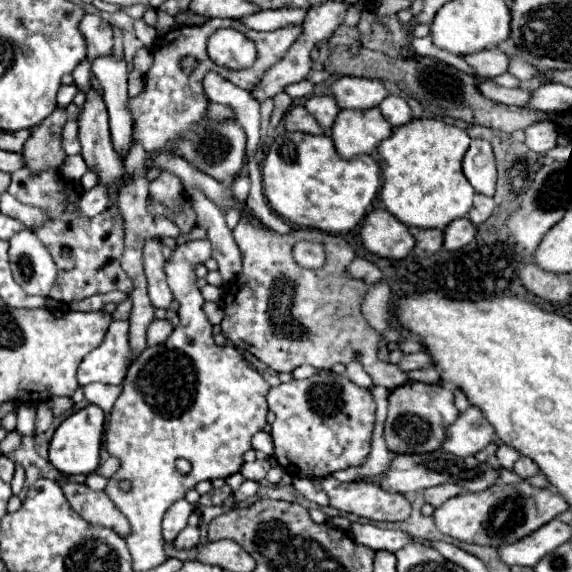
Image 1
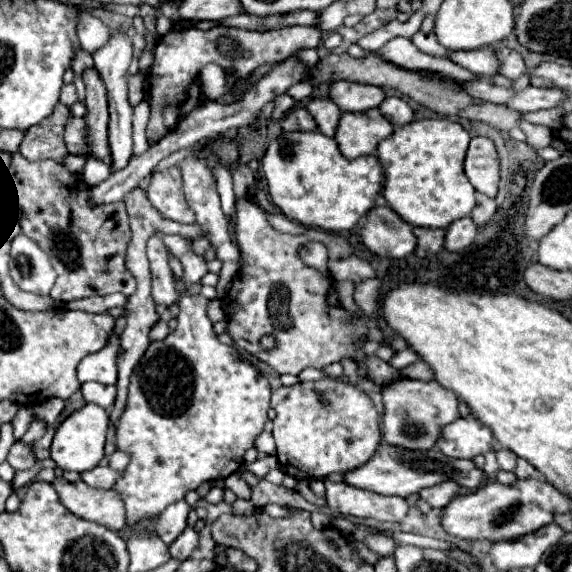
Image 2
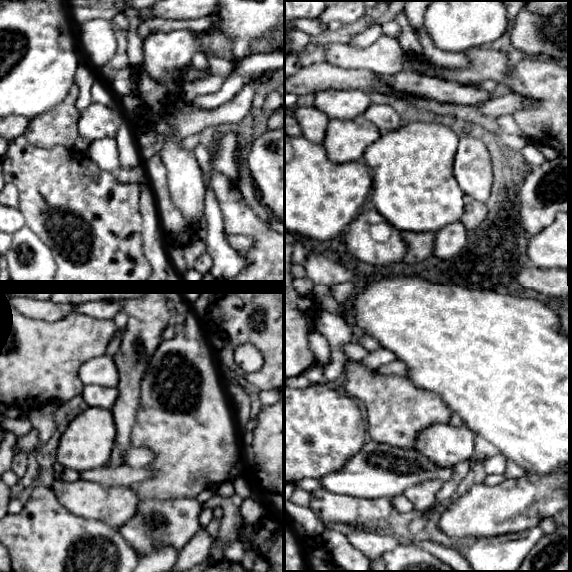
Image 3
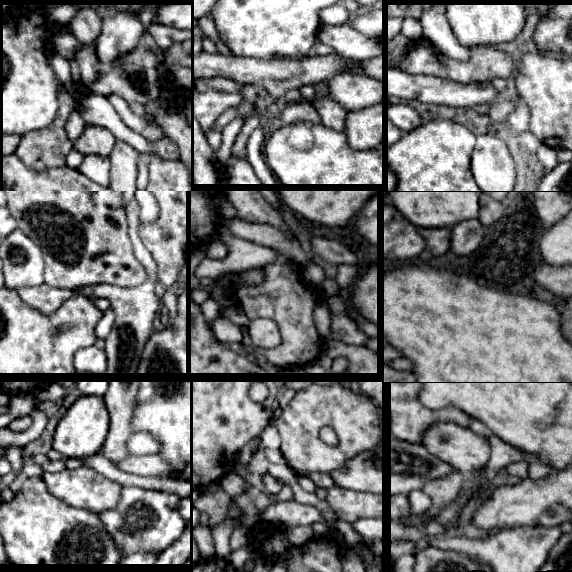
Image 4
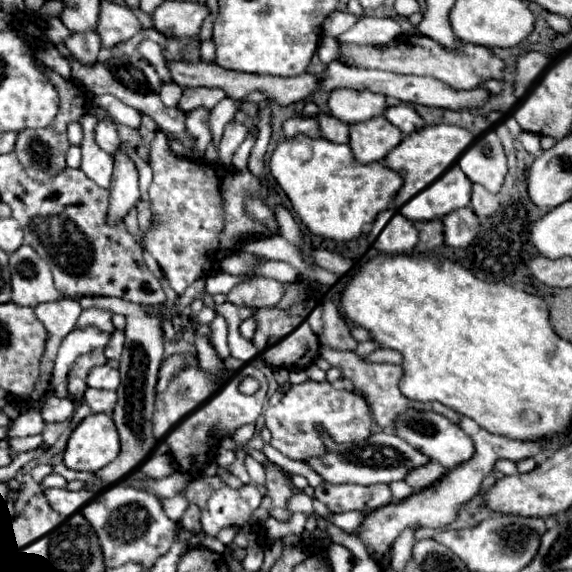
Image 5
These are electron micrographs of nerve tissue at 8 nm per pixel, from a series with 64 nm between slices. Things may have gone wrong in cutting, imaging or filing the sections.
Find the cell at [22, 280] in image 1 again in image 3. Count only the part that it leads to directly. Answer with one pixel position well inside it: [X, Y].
[31, 263]

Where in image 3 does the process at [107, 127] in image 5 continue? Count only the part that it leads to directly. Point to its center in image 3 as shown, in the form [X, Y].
[97, 121]

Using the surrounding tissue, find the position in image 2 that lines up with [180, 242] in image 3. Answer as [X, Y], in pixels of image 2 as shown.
[197, 242]

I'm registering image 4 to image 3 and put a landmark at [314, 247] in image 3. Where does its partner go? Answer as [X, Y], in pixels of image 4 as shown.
[325, 231]

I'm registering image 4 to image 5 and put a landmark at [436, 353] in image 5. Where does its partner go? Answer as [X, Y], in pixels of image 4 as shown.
[442, 358]

